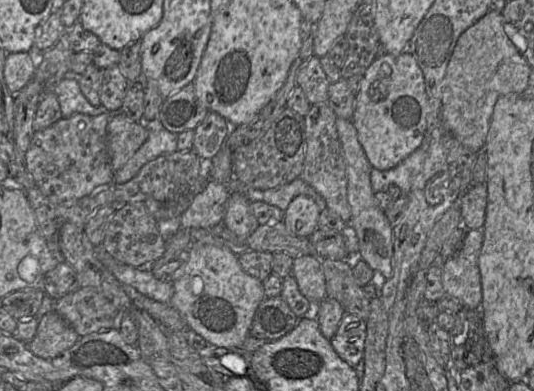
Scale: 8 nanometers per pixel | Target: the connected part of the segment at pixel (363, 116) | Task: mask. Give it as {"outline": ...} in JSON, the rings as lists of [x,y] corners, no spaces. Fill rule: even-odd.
{"outline":[[[403,51],[399,56],[386,53],[367,68],[355,94],[352,122],[366,157],[378,170],[389,170],[418,149],[427,128],[428,97],[423,72],[415,58]]]}

